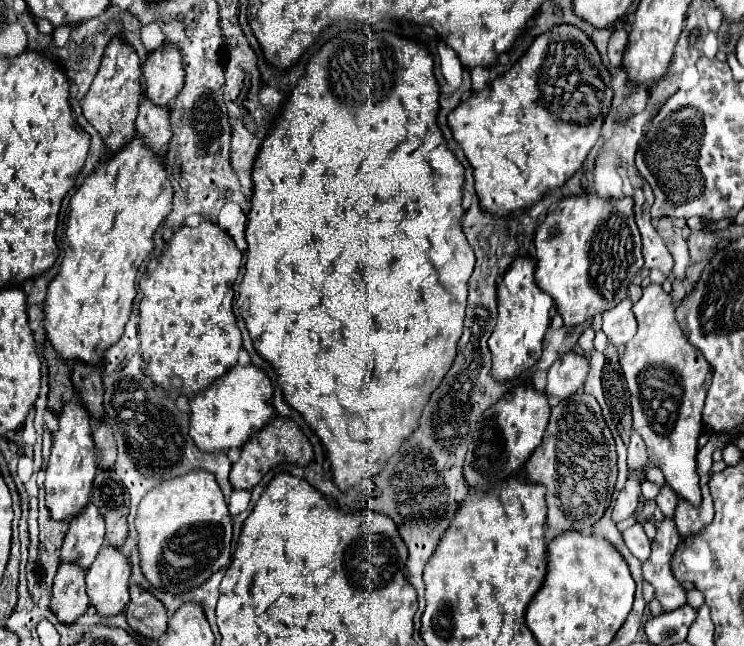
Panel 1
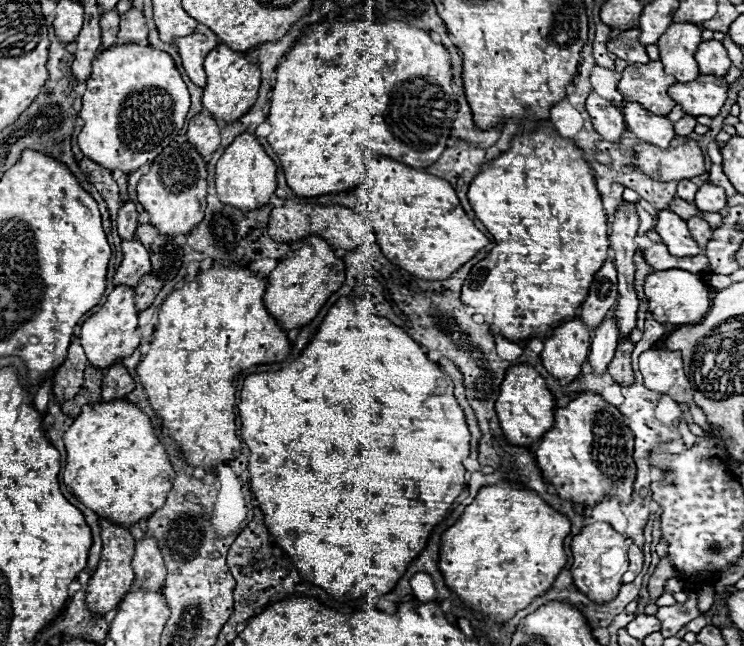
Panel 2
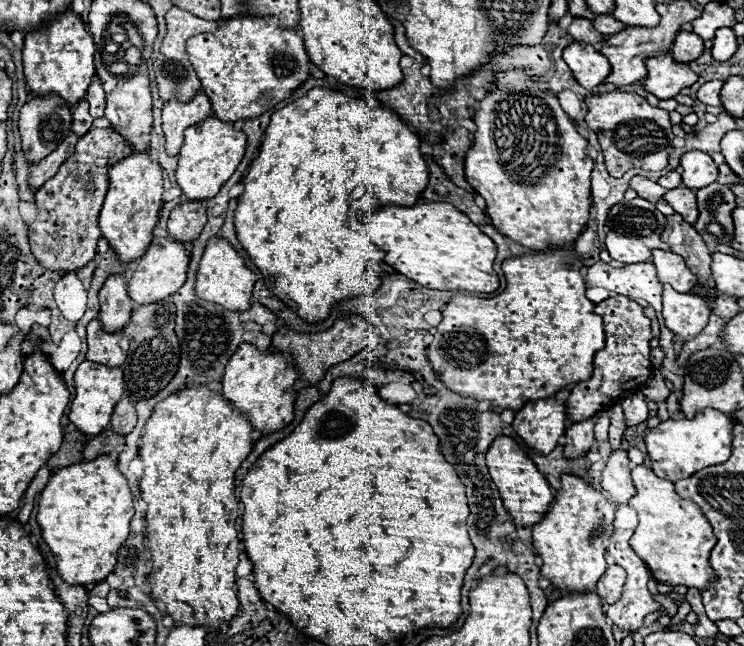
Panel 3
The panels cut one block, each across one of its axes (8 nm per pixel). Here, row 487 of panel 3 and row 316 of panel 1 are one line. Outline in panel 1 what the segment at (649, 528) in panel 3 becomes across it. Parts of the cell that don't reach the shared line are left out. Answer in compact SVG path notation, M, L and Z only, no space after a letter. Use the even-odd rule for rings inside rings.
M650 284L642 298L634 304L634 316L638 320L636 336L620 348L620 366L630 390L630 406L634 418L634 430L644 438L648 448L650 464L658 466L666 478L666 484L692 506L700 506L700 486L696 472L696 454L698 454L698 436L702 434L702 406L712 380L712 368L702 358L694 346L688 344L678 322L674 320L674 306L670 294L666 294L658 284Z

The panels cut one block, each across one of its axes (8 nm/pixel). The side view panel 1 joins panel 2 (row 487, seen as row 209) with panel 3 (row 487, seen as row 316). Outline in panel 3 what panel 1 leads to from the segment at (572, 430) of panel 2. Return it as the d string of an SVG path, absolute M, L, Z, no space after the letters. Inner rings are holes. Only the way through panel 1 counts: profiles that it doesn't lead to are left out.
M564 474L560 482L562 490L558 492L548 514L532 526L534 546L542 558L540 574L566 594L590 592L596 588L608 566L604 560L604 540L614 532L612 522L616 506L610 504L602 492L592 488L590 482L570 474Z

